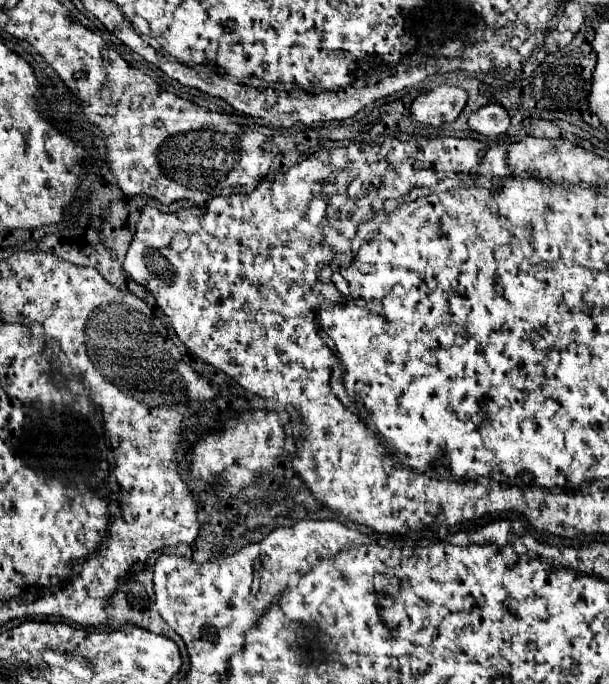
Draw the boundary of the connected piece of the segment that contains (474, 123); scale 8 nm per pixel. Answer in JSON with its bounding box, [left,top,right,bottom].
[469,104,509,136]

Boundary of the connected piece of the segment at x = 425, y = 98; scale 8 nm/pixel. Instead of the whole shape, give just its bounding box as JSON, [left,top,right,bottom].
[411,86,467,126]

